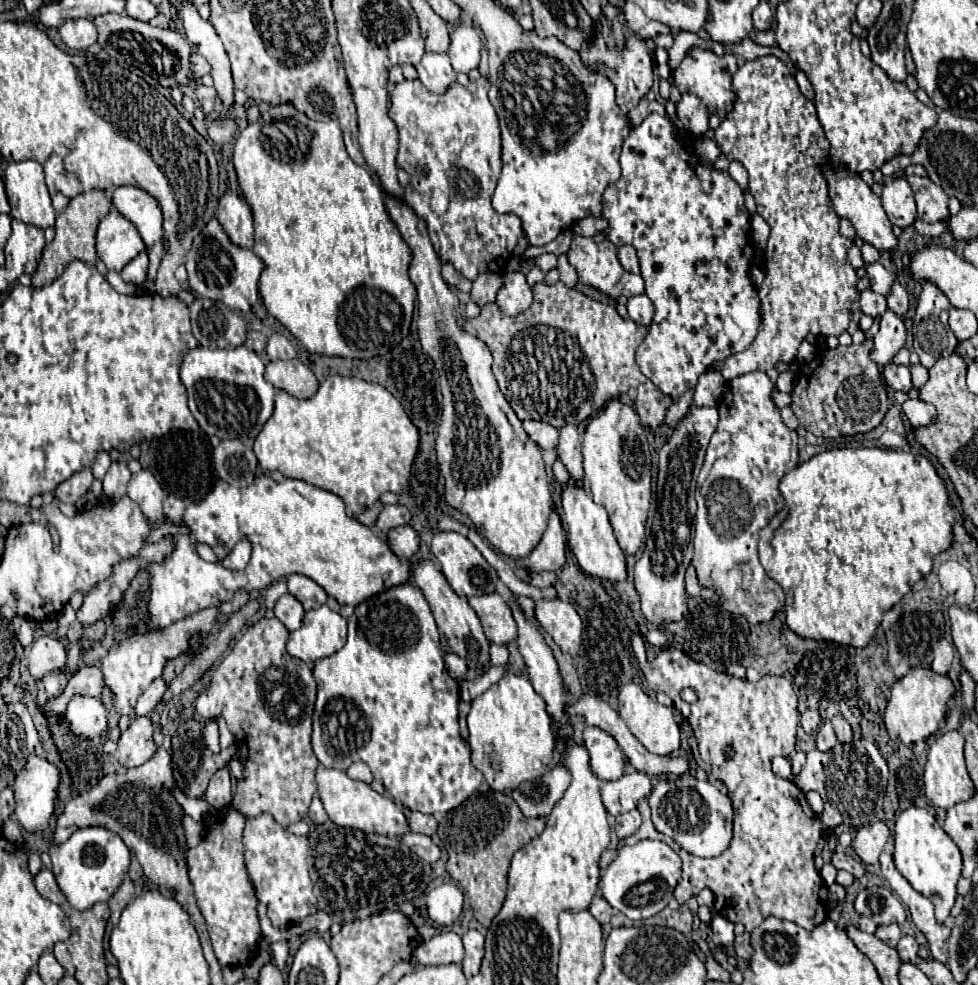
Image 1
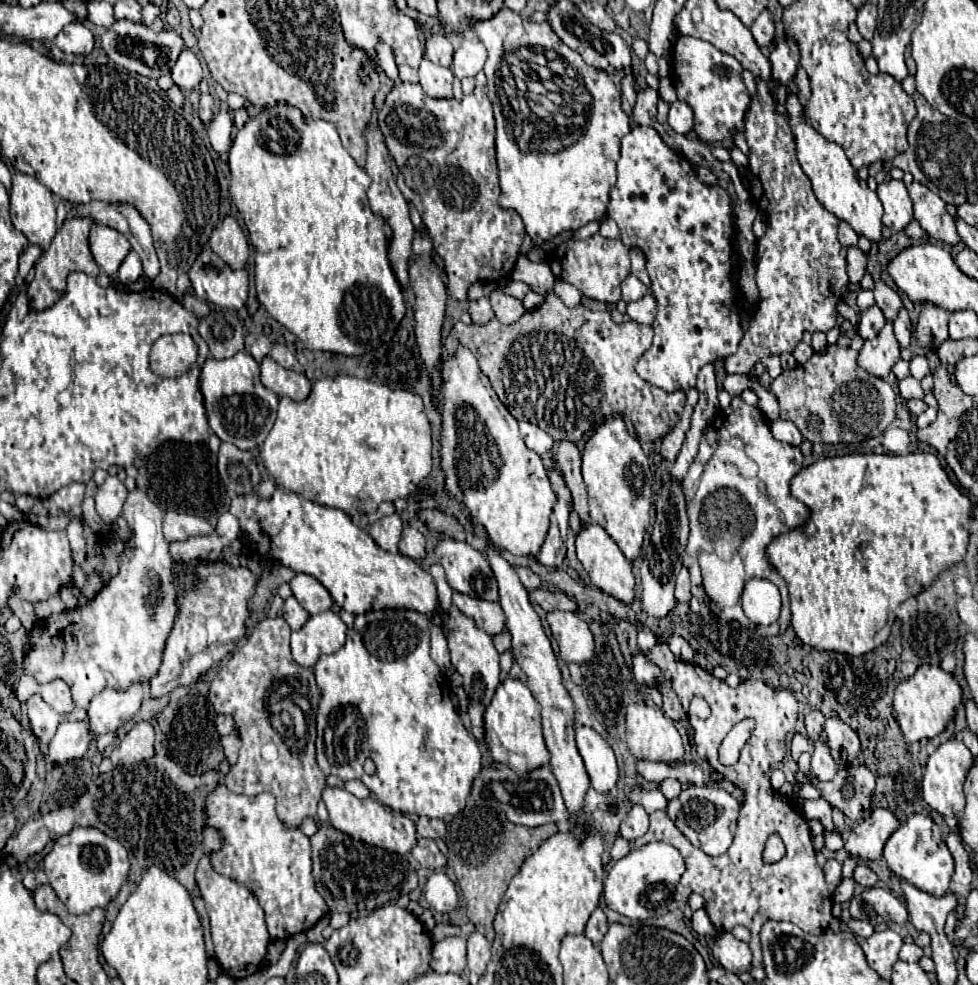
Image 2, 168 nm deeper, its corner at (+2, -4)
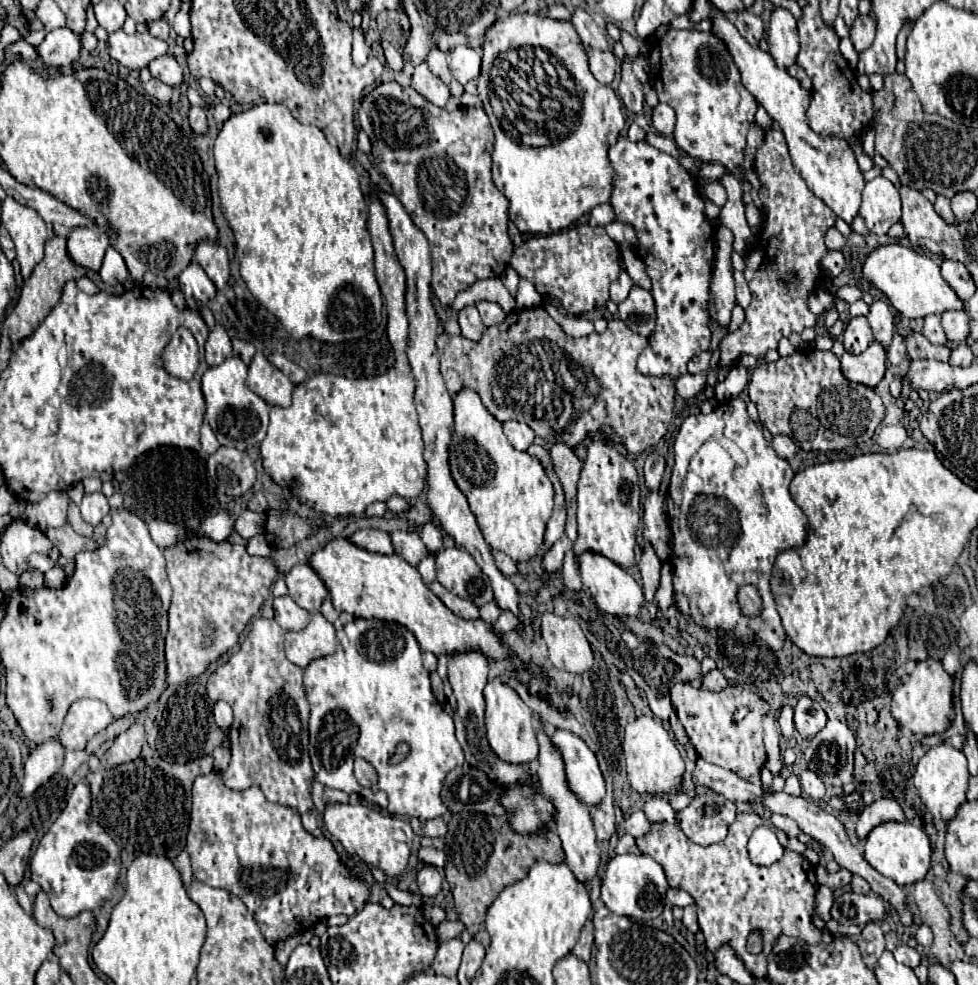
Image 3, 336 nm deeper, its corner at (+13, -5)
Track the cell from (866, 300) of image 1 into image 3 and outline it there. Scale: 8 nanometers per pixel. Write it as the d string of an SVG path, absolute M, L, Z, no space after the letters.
M863 316L851 318L843 332L845 350L851 354L861 354L863 350L867 350L867 346L871 342L873 342L873 334L871 334L871 326L869 326L867 318L863 318Z

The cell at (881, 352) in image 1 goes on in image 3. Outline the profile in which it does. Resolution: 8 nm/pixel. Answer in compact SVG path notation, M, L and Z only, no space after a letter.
M873 342L861 354L845 352L841 356L841 372L849 382L859 382L875 388L885 374L885 360L887 360L887 354L883 346Z

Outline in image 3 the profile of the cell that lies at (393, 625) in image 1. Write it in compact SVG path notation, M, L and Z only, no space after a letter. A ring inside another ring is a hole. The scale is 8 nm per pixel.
M355 618L347 622L339 650L331 656L313 660L303 670L303 686L311 706L309 756L313 762L315 778L321 784L335 790L343 790L347 794L357 792L361 798L371 802L377 792L385 792L389 802L387 810L395 816L415 816L419 820L431 820L447 812L439 798L439 792L445 776L455 766L465 762L463 750L455 738L453 718L439 706L437 698L431 692L429 672L423 668L421 662L421 648L415 636L405 626L397 622L365 618ZM399 742L405 742L411 748L411 754L403 762L393 766L389 764L389 756ZM357 756L365 758L379 772L379 782L369 790L361 788L361 784L353 776L353 760Z

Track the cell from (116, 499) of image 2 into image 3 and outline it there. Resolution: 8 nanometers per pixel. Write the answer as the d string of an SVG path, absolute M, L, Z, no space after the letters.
M101 492L83 496L81 516L83 516L85 522L89 522L91 526L97 526L103 520L105 514L109 514L109 504L107 504L107 498Z

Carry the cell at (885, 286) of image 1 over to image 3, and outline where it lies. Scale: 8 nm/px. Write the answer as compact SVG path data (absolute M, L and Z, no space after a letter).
M875 300L871 304L869 324L873 330L875 342L879 342L887 350L887 346L891 346L891 338L895 334L895 320L893 320L893 314L885 300Z

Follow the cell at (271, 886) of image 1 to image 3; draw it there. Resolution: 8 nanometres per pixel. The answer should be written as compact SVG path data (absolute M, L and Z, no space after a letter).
M217 772L199 776L193 784L193 808L185 850L191 858L193 878L239 896L271 946L295 936L297 932L313 928L317 922L333 914L353 916L369 900L365 880L351 878L351 874L347 874L347 866L343 866L331 840L315 838L311 832L307 832L297 810L269 802L259 786L251 786L241 792L231 790L223 784Z

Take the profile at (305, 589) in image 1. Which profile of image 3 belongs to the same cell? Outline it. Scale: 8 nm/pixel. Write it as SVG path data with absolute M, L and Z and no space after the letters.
M309 564L293 566L287 572L285 582L287 582L287 588L289 588L289 596L301 608L305 608L309 612L317 612L321 608L321 602L329 594L327 586L323 584L319 574L315 574L315 570Z

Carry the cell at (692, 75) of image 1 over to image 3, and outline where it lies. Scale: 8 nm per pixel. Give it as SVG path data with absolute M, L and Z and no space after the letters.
M671 28L651 52L653 62L651 84L657 90L659 102L669 104L677 114L675 144L681 152L697 158L703 166L709 162L721 164L733 174L743 166L745 138L755 122L759 108L753 94L741 84L739 70L727 46L713 32L691 32Z

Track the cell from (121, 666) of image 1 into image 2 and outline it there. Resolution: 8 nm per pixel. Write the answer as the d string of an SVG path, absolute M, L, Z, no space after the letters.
M134 683L130 689L112 691L104 689L98 693L88 709L88 725L90 731L96 735L116 731L120 725L130 721L134 713L140 709L140 703L146 695L146 683Z

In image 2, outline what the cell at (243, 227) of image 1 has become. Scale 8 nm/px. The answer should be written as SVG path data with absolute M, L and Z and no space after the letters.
M226 215L220 223L216 223L208 243L212 251L218 253L232 269L240 269L246 265L250 255L250 245L236 217Z

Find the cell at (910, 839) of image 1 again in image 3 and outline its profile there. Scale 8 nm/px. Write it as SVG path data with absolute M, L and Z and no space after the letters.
M883 822L871 830L865 838L865 860L883 876L895 880L899 886L909 886L925 878L931 868L931 846L923 828L909 822Z

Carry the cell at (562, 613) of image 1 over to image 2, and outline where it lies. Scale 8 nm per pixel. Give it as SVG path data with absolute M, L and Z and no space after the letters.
M550 611L546 617L552 637L560 647L560 657L566 663L584 663L594 655L594 637L588 623L572 611Z

